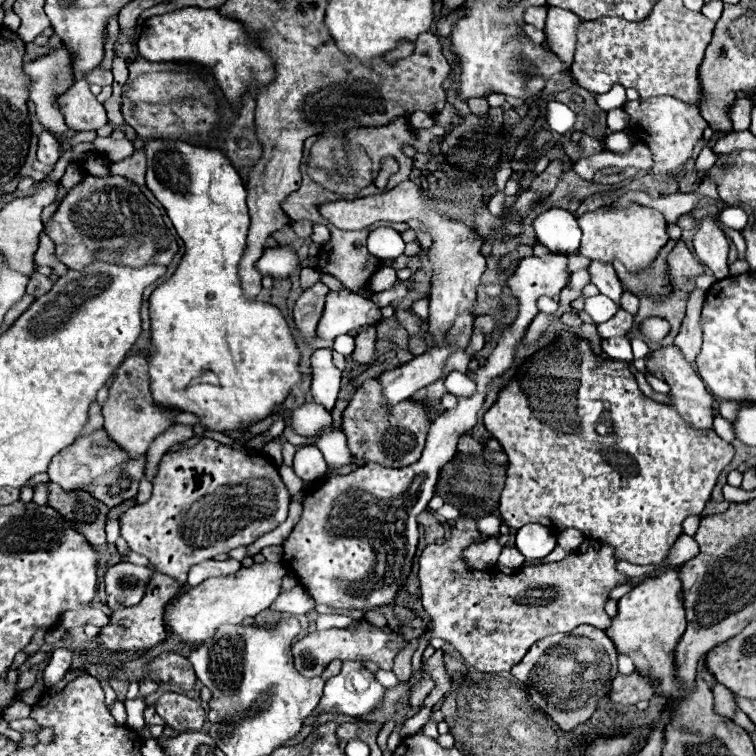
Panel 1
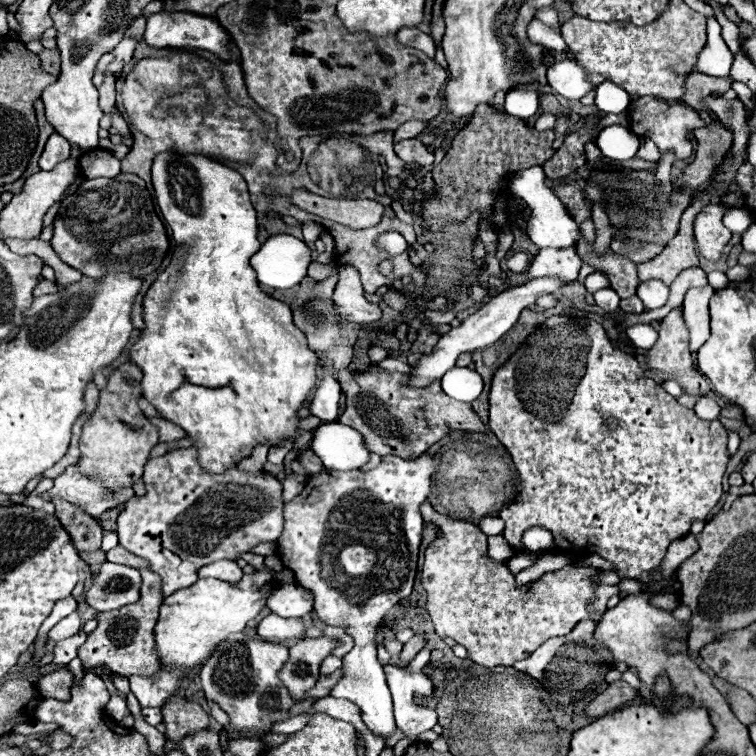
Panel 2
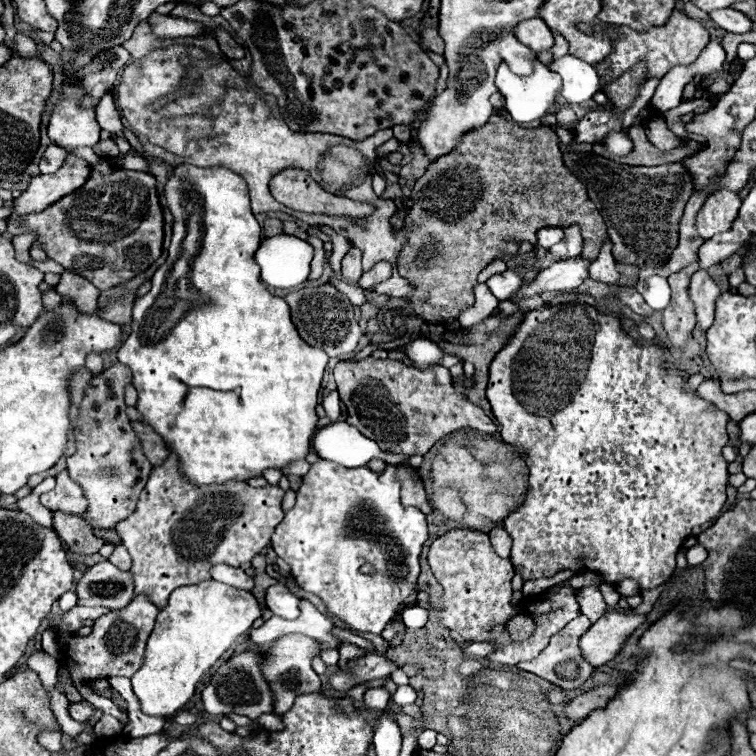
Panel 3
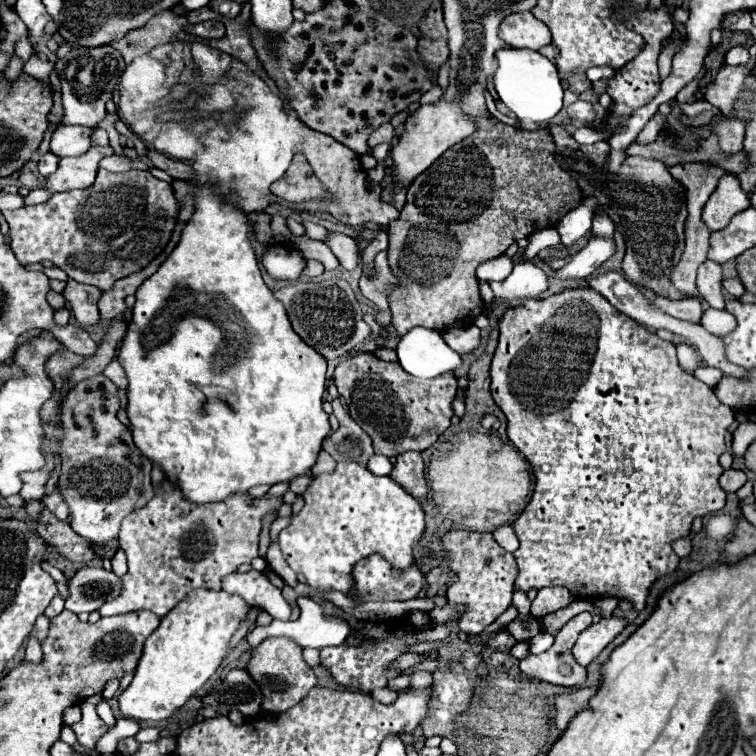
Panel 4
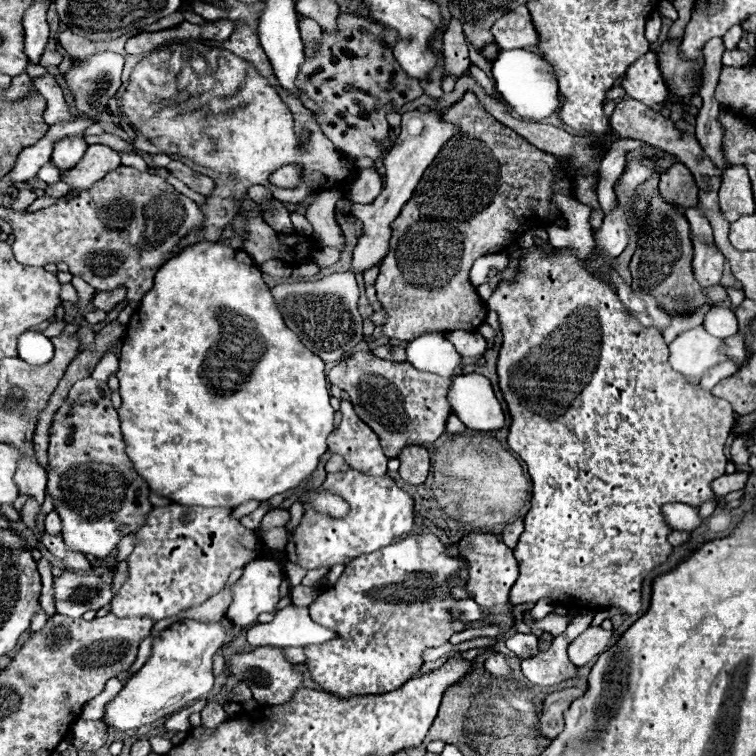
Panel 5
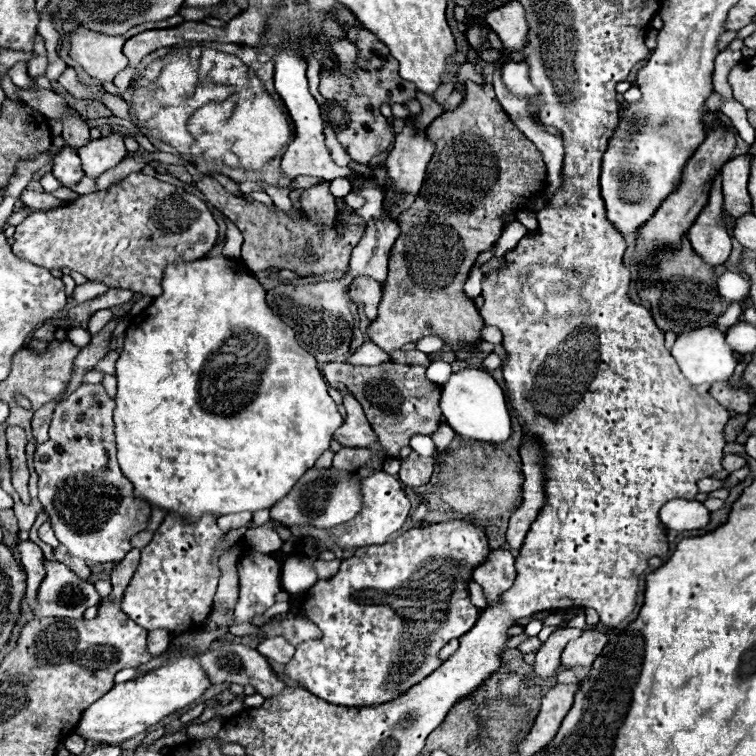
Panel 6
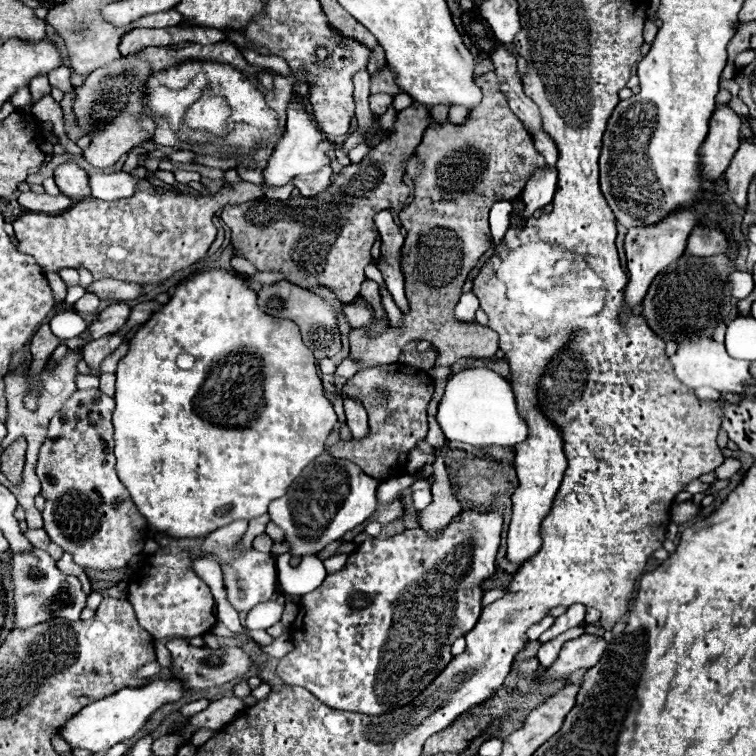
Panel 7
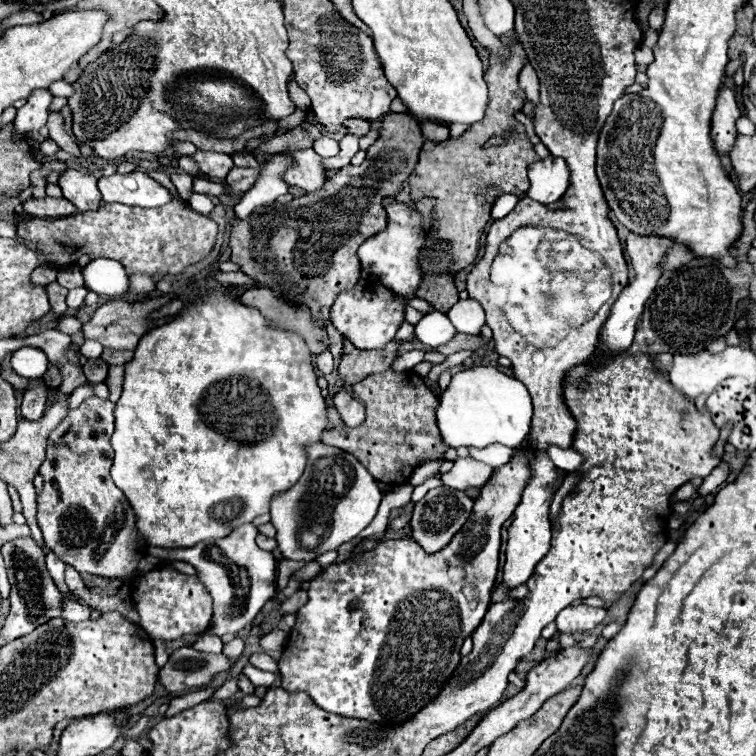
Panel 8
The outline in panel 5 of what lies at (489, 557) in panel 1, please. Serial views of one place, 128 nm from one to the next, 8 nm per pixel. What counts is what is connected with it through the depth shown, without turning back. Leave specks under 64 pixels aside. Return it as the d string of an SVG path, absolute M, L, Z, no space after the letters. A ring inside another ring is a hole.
M518 518L516 522L512 522L512 524L508 524L508 526L504 528L504 532L502 532L504 544L506 544L508 548L514 548L522 532L524 532L524 518Z

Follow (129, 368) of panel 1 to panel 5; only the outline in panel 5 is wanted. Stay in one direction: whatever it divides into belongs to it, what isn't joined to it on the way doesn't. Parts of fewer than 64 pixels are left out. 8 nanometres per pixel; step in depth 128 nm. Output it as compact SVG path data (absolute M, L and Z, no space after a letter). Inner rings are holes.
M86 378L70 388L66 402L58 408L58 412L52 418L46 476L48 494L54 502L54 510L60 514L62 520L64 544L72 552L90 554L94 558L108 558L118 548L118 542L124 536L140 530L142 524L146 524L146 518L152 510L152 504L148 500L150 488L136 474L130 458L126 458L124 454L120 420L110 402L110 388L106 382Z

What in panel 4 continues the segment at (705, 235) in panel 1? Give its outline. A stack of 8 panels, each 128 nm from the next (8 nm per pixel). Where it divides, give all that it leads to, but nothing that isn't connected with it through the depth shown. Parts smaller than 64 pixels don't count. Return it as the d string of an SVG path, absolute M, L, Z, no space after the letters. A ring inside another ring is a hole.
M726 174L720 178L718 188L706 202L702 218L710 228L710 232L716 232L726 228L732 216L736 216L738 212L744 212L748 206L750 206L750 198L748 198L748 192L742 190L738 176Z

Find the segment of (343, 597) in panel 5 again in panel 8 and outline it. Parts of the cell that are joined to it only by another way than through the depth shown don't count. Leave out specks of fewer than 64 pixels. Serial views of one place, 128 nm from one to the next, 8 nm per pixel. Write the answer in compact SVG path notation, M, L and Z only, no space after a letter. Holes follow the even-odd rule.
M524 442L522 446L514 448L510 462L506 462L500 468L494 468L492 476L482 486L482 492L480 492L478 500L474 500L474 512L468 518L466 526L452 538L450 546L446 546L438 554L426 554L414 540L400 538L400 540L382 540L382 542L378 542L378 546L374 550L368 550L368 552L364 552L362 556L358 556L354 560L346 560L346 562L340 562L340 564L326 566L310 582L308 602L296 612L296 626L294 626L296 628L296 638L286 644L286 648L282 652L282 658L278 662L280 676L282 676L282 688L288 690L288 692L306 692L316 702L316 706L320 706L322 710L326 710L330 714L338 714L338 716L346 716L346 718L358 718L358 720L370 720L370 722L380 722L380 724L394 724L394 726L400 726L404 722L412 720L428 702L432 702L440 694L444 684L448 682L450 674L458 668L462 642L468 636L474 634L474 630L482 624L482 618L488 612L492 588L494 588L496 574L498 574L500 528L514 514L516 506L520 504L522 492L524 492L524 488L526 488L526 484L530 480L530 462L532 462L532 458L534 458L532 448L528 446L528 442Z

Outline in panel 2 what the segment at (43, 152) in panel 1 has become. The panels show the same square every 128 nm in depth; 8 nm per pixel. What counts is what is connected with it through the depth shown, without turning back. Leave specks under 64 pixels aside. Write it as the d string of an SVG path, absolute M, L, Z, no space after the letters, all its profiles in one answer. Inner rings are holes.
M52 134L46 142L46 148L44 148L44 154L40 158L40 168L42 170L52 170L56 164L64 162L70 158L70 142L66 142L62 136L58 134Z

